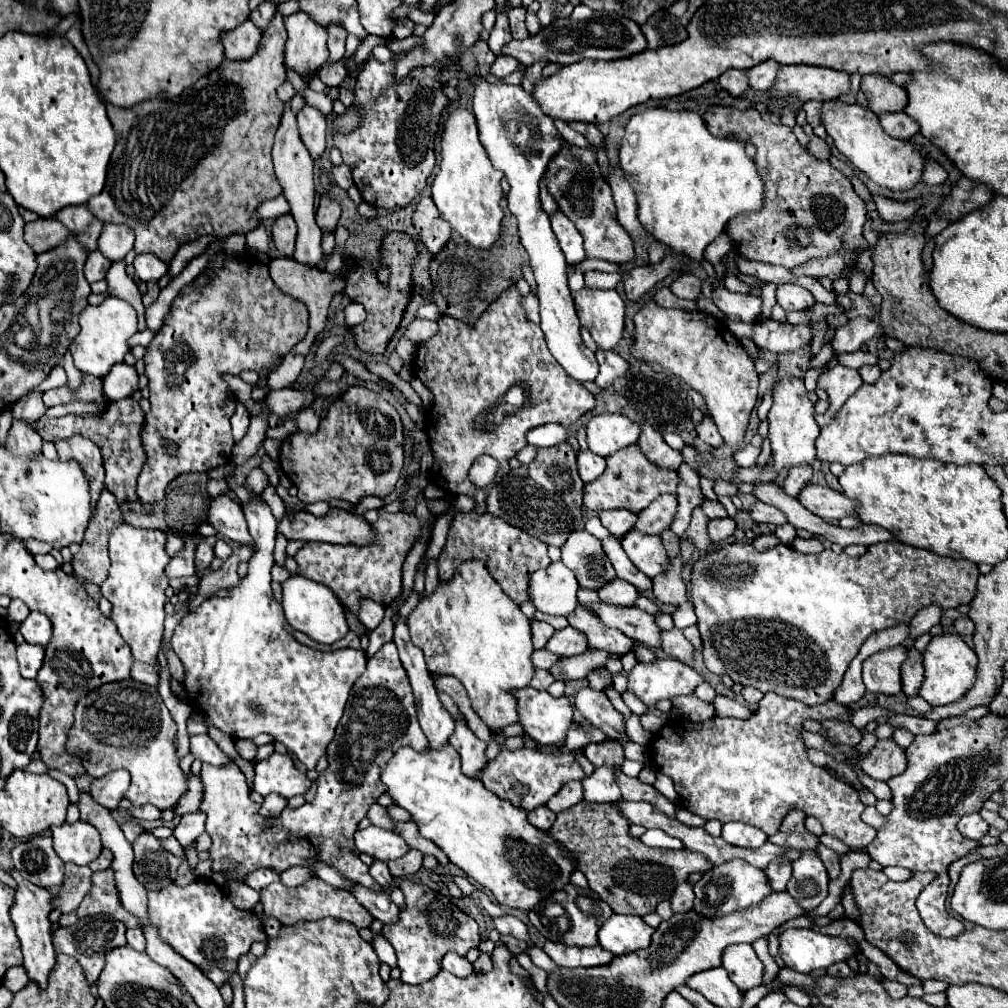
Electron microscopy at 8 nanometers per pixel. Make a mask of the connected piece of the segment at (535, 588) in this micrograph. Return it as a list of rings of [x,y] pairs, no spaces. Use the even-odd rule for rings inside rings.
[[[561,561],[529,575],[529,599],[545,615],[569,617],[577,607],[577,579]]]

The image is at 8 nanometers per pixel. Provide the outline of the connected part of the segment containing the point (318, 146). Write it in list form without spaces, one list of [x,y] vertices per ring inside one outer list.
[[[305,105],[297,113],[297,129],[301,133],[303,145],[309,149],[309,155],[313,159],[319,159],[325,153],[325,133],[327,133],[325,115],[319,113],[315,107]]]

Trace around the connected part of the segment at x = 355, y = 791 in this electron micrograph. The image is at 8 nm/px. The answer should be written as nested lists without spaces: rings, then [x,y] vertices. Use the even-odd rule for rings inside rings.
[[[385,643],[373,659],[367,661],[367,669],[365,673],[359,677],[357,685],[353,685],[349,701],[345,705],[345,713],[341,717],[341,725],[357,725],[357,751],[355,751],[355,743],[349,743],[345,739],[345,735],[337,735],[329,747],[327,747],[327,759],[329,759],[329,767],[319,773],[317,777],[317,793],[315,799],[311,803],[305,803],[299,809],[285,809],[279,817],[261,817],[259,809],[261,805],[253,803],[249,797],[249,785],[245,781],[245,775],[239,771],[239,767],[229,761],[223,769],[213,767],[213,765],[203,765],[201,769],[201,779],[205,785],[203,791],[203,803],[199,807],[199,811],[203,811],[207,815],[207,823],[205,823],[205,831],[211,837],[211,847],[209,847],[209,859],[213,861],[211,869],[225,873],[227,877],[231,877],[233,881],[245,881],[245,877],[251,871],[257,869],[273,869],[277,873],[283,873],[289,867],[301,865],[307,867],[311,877],[317,877],[315,869],[311,863],[307,863],[309,859],[321,861],[333,869],[337,869],[337,873],[341,873],[349,883],[353,885],[361,885],[373,891],[381,891],[383,887],[377,885],[377,881],[369,875],[369,867],[353,853],[355,845],[353,845],[353,833],[357,831],[359,821],[367,815],[369,807],[385,793],[385,785],[381,785],[381,771],[383,767],[389,763],[389,759],[393,757],[393,753],[399,747],[413,747],[417,751],[425,751],[429,749],[429,741],[425,737],[425,733],[419,727],[417,721],[417,709],[415,709],[415,697],[407,679],[407,673],[399,661],[397,655],[397,647],[391,643]],[[291,841],[305,841],[305,847],[291,847]]]

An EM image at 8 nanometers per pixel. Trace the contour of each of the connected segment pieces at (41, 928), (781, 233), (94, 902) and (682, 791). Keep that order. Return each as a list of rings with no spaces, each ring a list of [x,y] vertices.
[[[15,869],[9,873],[19,883],[19,889],[15,891],[15,905],[11,907],[11,919],[17,927],[17,937],[21,941],[21,949],[23,949],[23,957],[25,957],[23,967],[29,975],[29,981],[35,981],[39,985],[39,989],[45,989],[49,973],[57,961],[57,953],[51,943],[51,921],[49,921],[49,913],[53,911],[53,893],[47,889],[41,889],[39,885],[25,881]]]
[[[711,105],[701,117],[715,137],[733,135],[739,141],[753,143],[757,149],[755,165],[765,181],[765,205],[757,213],[741,213],[741,217],[729,221],[725,231],[737,253],[753,261],[793,269],[809,259],[823,259],[845,247],[857,251],[869,247],[863,237],[863,225],[867,221],[863,199],[839,169],[829,161],[811,157],[789,127],[763,121],[757,109],[741,111],[723,105]]]
[[[105,869],[105,871],[93,873],[91,883],[93,883],[91,891],[85,895],[85,899],[79,905],[79,909],[75,909],[75,911],[71,911],[67,915],[61,915],[61,919],[59,919],[61,927],[73,925],[81,917],[97,915],[97,913],[113,915],[113,917],[121,919],[129,929],[137,927],[137,919],[133,915],[129,915],[121,907],[121,901],[117,897],[117,889],[115,889],[115,881],[113,881],[113,869]]]
[[[767,693],[747,719],[713,717],[703,723],[693,723],[687,717],[669,719],[651,739],[651,761],[663,775],[671,777],[683,807],[707,821],[741,821],[775,835],[783,817],[797,807],[805,815],[817,817],[825,833],[849,847],[867,847],[877,831],[861,821],[865,805],[851,785],[809,761],[801,737],[805,719],[850,723],[851,711],[835,701],[807,707]]]

